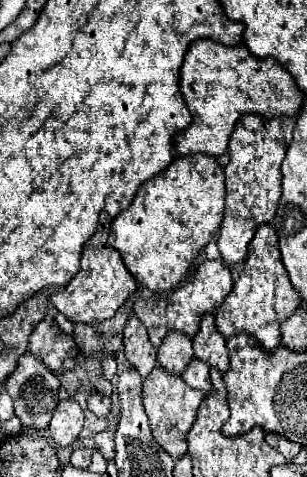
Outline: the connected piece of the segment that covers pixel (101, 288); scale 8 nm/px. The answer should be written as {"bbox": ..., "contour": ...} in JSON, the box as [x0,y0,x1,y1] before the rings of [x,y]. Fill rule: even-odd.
{"bbox":[50,213,136,323],"contour":[[[102,213],[96,233],[90,237],[90,241],[82,251],[80,271],[72,277],[72,281],[64,287],[64,291],[50,297],[50,303],[72,323],[94,323],[112,319],[116,311],[124,305],[124,301],[136,291],[136,281],[124,267],[120,253],[106,243],[108,231],[110,231],[110,217]]]}

